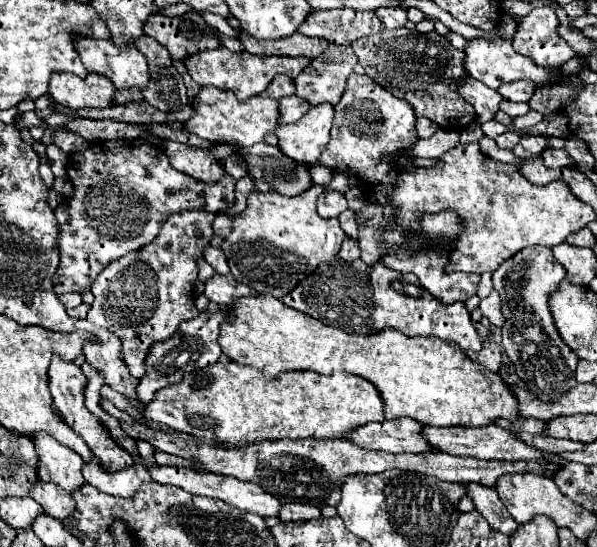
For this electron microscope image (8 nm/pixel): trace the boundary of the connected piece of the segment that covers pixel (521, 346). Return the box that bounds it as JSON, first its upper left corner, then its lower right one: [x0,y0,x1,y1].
[494,248,578,402]

